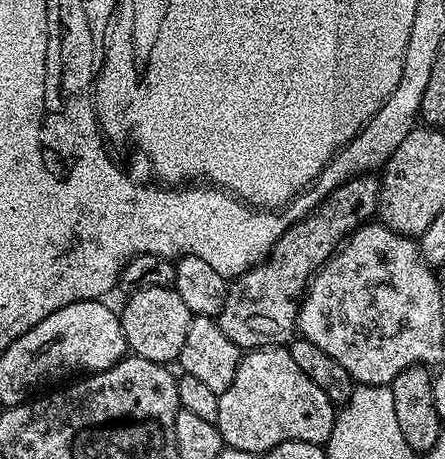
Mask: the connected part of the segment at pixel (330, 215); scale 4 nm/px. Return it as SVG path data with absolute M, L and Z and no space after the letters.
M375 174L359 175L357 179L338 185L315 211L290 225L290 229L278 237L264 262L227 284L224 307L218 316L222 333L245 352L287 344L297 334L300 300L308 284L323 263L340 250L341 243L377 214L379 205L380 181Z

